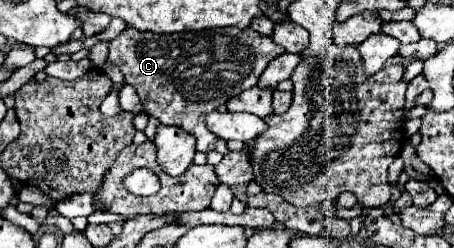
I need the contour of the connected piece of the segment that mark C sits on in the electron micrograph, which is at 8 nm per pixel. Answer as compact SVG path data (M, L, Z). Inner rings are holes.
M127 27L109 43L109 61L121 69L125 81L137 91L147 115L191 133L201 153L215 149L215 137L209 133L205 117L231 97L255 87L267 63L281 53L283 51L263 51L263 35L249 27L173 35L141 33Z

